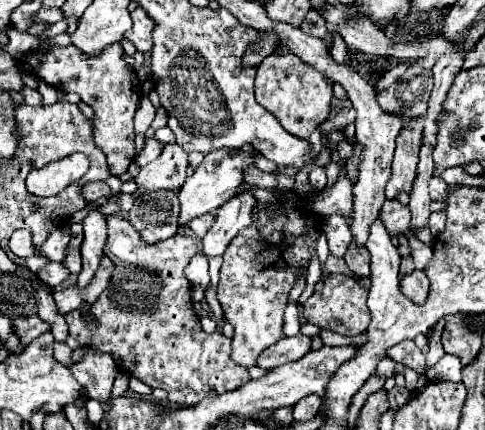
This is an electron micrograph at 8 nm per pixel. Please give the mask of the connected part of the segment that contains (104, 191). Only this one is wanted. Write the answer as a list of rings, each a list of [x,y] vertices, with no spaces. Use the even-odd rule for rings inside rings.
[[[88,182],[88,184],[82,188],[82,198],[88,200],[88,202],[96,202],[98,198],[110,196],[110,194],[112,194],[112,192],[110,192],[108,184],[104,184],[104,182]]]

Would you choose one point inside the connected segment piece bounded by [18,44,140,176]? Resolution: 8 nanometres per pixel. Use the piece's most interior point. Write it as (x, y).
(107, 84)

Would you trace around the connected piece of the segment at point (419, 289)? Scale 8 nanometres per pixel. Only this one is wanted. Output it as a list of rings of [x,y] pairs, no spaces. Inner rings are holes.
[[[414,270],[414,274],[406,274],[406,278],[400,278],[400,290],[404,296],[408,296],[414,304],[422,304],[428,294],[428,278],[422,270]]]

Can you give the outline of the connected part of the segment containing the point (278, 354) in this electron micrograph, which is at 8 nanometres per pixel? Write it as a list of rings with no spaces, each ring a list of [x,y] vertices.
[[[304,334],[292,336],[292,338],[282,338],[278,344],[266,348],[258,356],[258,368],[274,368],[292,360],[300,360],[306,352],[310,352],[310,338]]]

